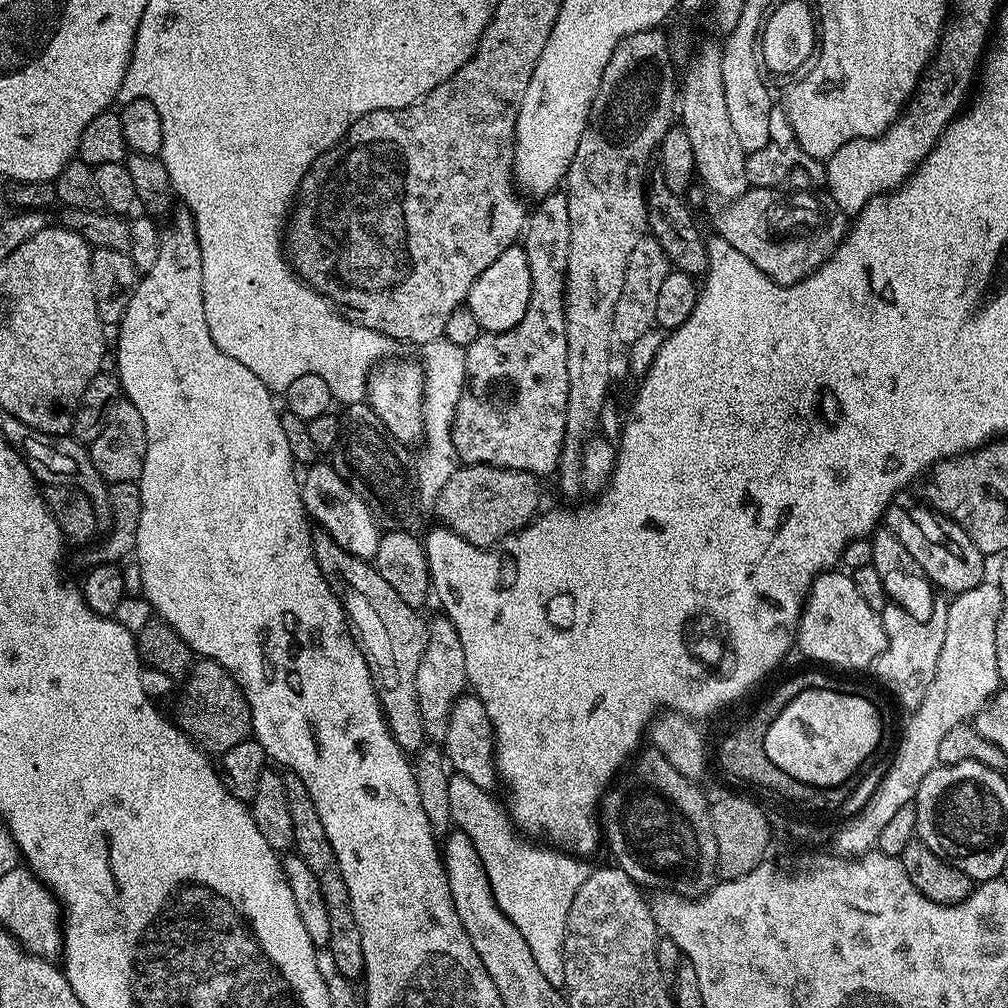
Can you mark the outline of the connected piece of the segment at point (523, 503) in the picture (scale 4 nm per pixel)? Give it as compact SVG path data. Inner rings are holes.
M489 464L460 466L450 482L442 486L434 507L443 527L474 546L490 548L499 544L505 536L512 536L518 529L526 527L541 511L540 484L541 481L531 472Z

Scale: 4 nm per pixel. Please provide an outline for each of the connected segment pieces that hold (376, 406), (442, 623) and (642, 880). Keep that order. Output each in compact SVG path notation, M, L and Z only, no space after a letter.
M385 359L373 367L366 380L366 402L384 426L384 431L405 446L424 434L424 369L412 360Z
M437 614L427 621L428 637L422 650L422 662L418 662L416 697L420 707L420 717L429 733L443 733L448 724L448 715L459 696L465 695L468 675L466 674L466 650L462 650L462 638L448 617Z
M655 746L646 748L627 765L626 770L617 775L614 786L609 787L602 797L602 832L606 837L606 848L608 844L616 859L613 861L630 874L632 881L641 889L667 890L685 898L699 898L710 891L718 880L718 846L712 829L709 797L704 797L699 783L678 774L678 770L666 762Z

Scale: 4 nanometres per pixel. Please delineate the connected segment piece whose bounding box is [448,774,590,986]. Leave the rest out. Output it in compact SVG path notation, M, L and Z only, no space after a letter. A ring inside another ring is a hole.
M459 774L449 775L448 790L453 825L459 831L465 832L470 838L470 842L474 844L474 850L478 850L482 866L490 878L492 897L495 898L496 904L508 915L510 922L518 928L522 938L526 938L526 942L538 962L538 970L542 970L542 974L546 974L546 978L551 984L563 985L564 931L568 928L568 911L570 902L574 902L574 894L578 894L582 882L586 882L590 871L589 861L584 858L577 859L575 855L556 846L543 848L540 845L543 843L525 838L512 823L512 817L508 815L505 805L501 801L499 804L492 797L493 793L489 789L474 786L474 782L470 782L470 778Z

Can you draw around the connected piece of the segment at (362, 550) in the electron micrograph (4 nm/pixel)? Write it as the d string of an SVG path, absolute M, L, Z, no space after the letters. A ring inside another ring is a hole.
M317 462L307 465L305 474L300 480L300 493L304 510L313 521L320 523L319 527L327 532L331 540L342 550L354 554L358 558L371 561L378 550L378 542L382 535L382 529L376 519L370 514L368 504L340 475L333 470L331 463Z

